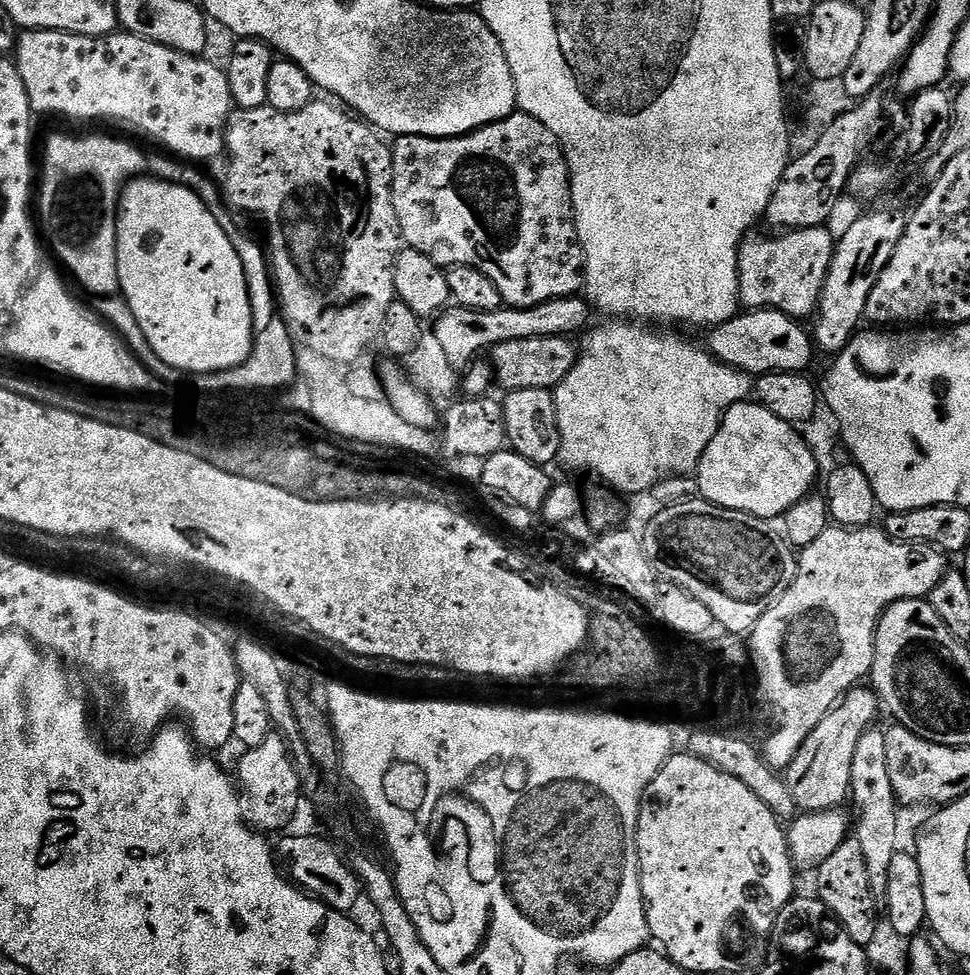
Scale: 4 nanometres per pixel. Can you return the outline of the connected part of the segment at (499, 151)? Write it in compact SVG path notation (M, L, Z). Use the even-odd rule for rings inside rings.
M515 111L505 120L487 124L477 132L466 136L398 136L390 148L392 154L392 197L394 210L398 214L398 226L403 243L407 247L418 250L430 258L442 269L470 266L474 270L482 270L494 286L498 286L498 294L502 294L505 305L509 308L533 308L542 302L550 302L554 298L566 298L577 295L585 287L584 251L576 229L576 211L572 208L572 175L568 172L568 163L564 157L558 138L538 118L528 116L525 112Z

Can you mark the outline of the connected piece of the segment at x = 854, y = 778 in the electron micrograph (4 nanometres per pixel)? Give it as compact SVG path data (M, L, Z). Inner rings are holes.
M883 727L868 728L854 750L854 766L850 766L851 803L856 803L860 817L854 820L854 838L866 854L866 870L873 892L882 894L890 882L890 862L901 847L900 820L896 817L898 801L890 783L890 766L886 766L886 731Z

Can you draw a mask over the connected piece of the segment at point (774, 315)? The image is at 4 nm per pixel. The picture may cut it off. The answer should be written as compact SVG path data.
M757 308L741 311L733 320L715 325L708 336L706 348L722 364L731 364L741 372L763 374L765 372L807 373L808 363L814 353L814 340L804 333L805 325L776 308Z

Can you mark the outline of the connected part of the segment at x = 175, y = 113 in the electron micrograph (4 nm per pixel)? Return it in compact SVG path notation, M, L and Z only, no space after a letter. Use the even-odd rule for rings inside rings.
M24 30L19 33L14 49L14 63L22 82L28 91L28 100L32 103L33 113L45 112L48 116L69 116L72 120L121 120L148 136L153 136L160 144L165 144L177 157L185 156L188 160L212 160L215 156L223 157L226 152L228 134L228 118L234 111L227 71L212 66L203 56L191 56L185 52L174 50L170 46L162 46L158 42L150 42L146 38L138 38L134 34L117 30L111 36L83 36L73 32L55 32L54 30Z

